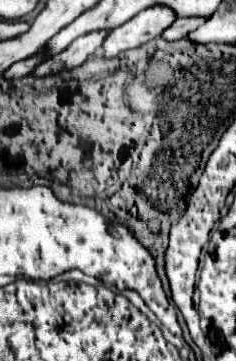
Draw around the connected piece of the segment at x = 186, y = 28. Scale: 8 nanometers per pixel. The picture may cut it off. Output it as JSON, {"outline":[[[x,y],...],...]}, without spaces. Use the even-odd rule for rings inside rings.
{"outline":[[[179,18],[179,20],[175,20],[175,22],[161,34],[161,38],[165,38],[165,40],[181,40],[181,38],[185,38],[191,30],[199,28],[203,22],[205,22],[203,18]]]}

